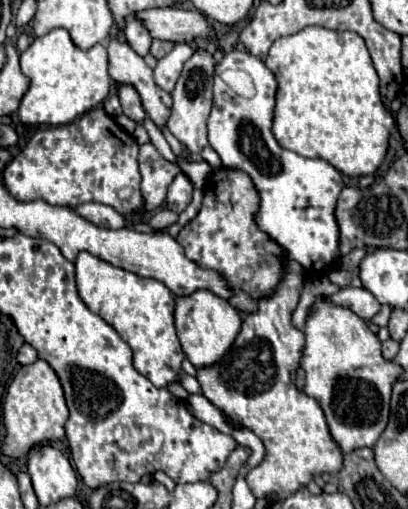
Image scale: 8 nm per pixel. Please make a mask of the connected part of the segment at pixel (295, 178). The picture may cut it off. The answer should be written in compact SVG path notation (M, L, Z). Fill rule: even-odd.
M234 49L230 53L224 55L224 59L220 63L216 63L216 75L214 75L214 103L212 103L212 111L208 117L208 141L210 147L218 153L218 157L222 159L222 167L224 169L238 169L244 171L260 197L260 209L256 213L256 225L260 231L268 233L268 237L272 237L290 259L298 261L308 273L326 273L334 267L336 263L336 251L338 251L338 223L334 219L334 207L336 207L336 199L344 187L342 175L326 161L322 159L306 159L300 157L294 151L288 151L284 147L278 145L278 141L272 135L272 117L274 117L274 97L276 97L276 79L272 77L270 69L258 59L252 57L248 51L240 51ZM224 69L242 69L246 71L254 85L256 85L256 93L246 99L236 95L222 79L220 73Z

